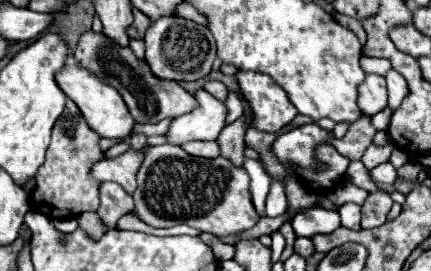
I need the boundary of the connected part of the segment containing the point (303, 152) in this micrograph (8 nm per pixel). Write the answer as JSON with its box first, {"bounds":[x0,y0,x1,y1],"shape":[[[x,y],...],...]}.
{"bounds":[272,123,334,171],"shape":[[[310,123],[276,137],[272,149],[288,171],[294,171],[292,165],[320,169],[320,165],[314,161],[314,147],[326,143],[328,139],[334,139],[330,131],[324,131],[316,123]]]}

